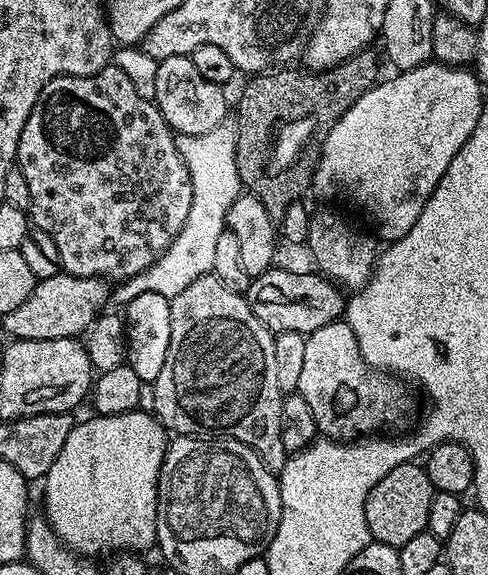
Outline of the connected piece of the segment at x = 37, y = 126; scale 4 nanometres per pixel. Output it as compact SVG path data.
M109 65L102 68L97 75L86 77L59 75L45 85L22 129L22 137L18 141L16 150L16 163L22 177L26 177L26 186L30 189L31 222L35 230L50 233L54 245L58 245L58 257L63 274L105 281L113 281L112 279L127 281L142 274L170 246L174 237L178 237L182 225L186 225L186 216L190 213L192 190L190 189L190 173L182 161L180 150L176 147L176 140L177 136L162 117L160 110L156 108L155 102L142 97L134 89L133 82L118 67Z

